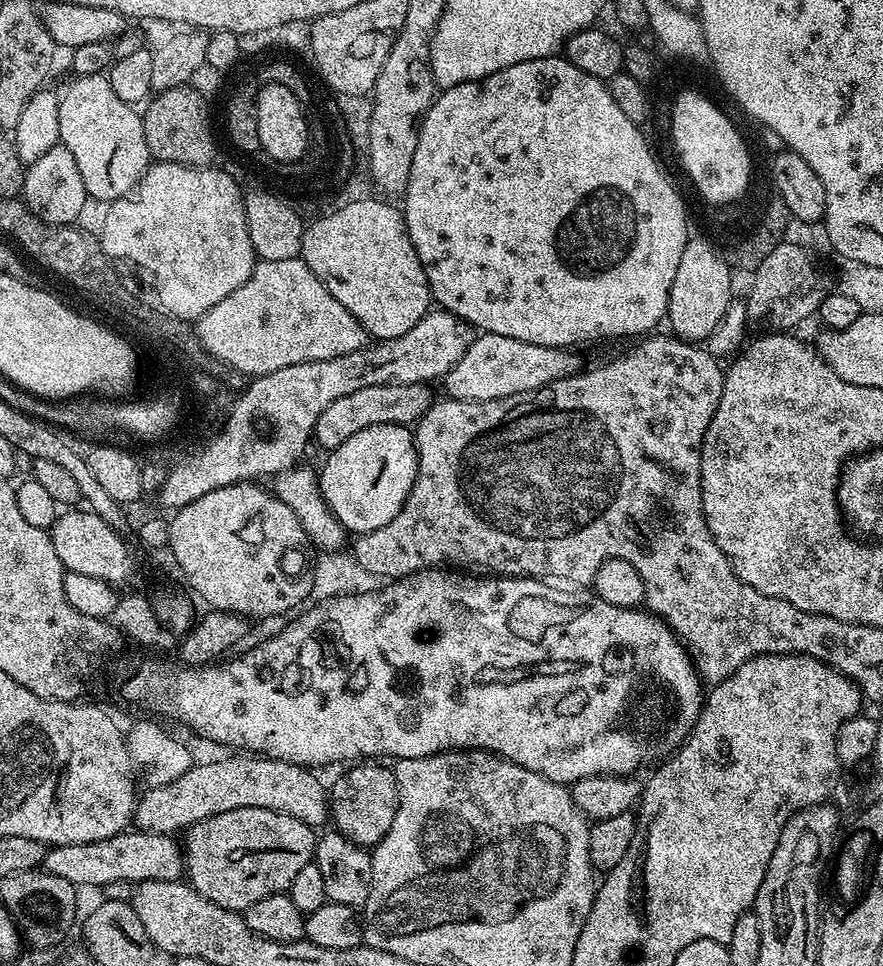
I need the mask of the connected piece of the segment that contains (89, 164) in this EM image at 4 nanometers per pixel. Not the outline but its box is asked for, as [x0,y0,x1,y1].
[59,75,150,201]

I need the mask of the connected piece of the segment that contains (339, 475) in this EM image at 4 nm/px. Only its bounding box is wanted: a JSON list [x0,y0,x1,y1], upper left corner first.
[318,424,416,534]

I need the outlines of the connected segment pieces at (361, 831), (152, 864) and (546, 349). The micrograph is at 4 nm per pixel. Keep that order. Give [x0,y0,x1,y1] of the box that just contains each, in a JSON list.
[[330,762,400,846],[43,830,185,889],[442,332,582,402]]

